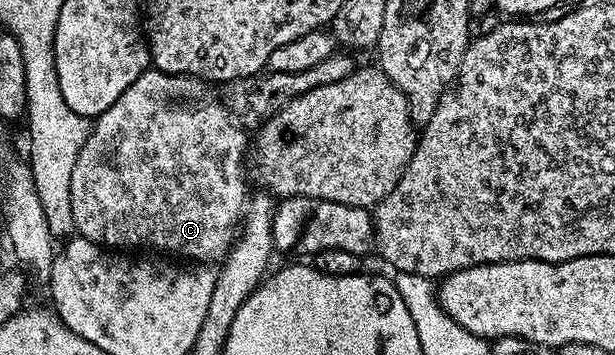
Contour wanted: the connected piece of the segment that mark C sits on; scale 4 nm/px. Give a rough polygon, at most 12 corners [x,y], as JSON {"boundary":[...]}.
{"boundary":[[148,68],[94,118],[75,233],[218,262],[247,137]]}

